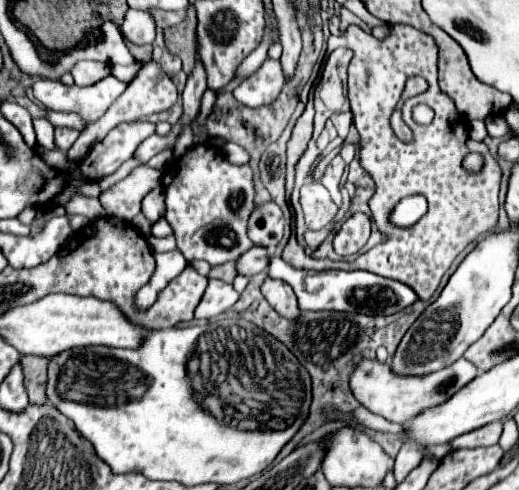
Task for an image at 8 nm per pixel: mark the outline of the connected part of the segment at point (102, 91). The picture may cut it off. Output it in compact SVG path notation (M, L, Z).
M112 75L89 87L67 87L61 81L37 79L33 83L33 93L47 109L75 113L89 125L109 109L109 105L125 91L125 87L125 83L121 83Z

